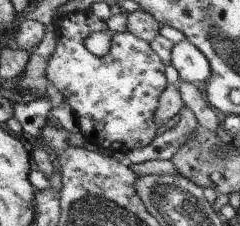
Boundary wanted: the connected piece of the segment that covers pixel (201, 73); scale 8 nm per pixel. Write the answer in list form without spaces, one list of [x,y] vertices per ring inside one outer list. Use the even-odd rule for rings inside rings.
[[[190,42],[176,43],[171,51],[171,64],[178,71],[179,82],[190,84],[206,83],[212,70],[206,56]]]

